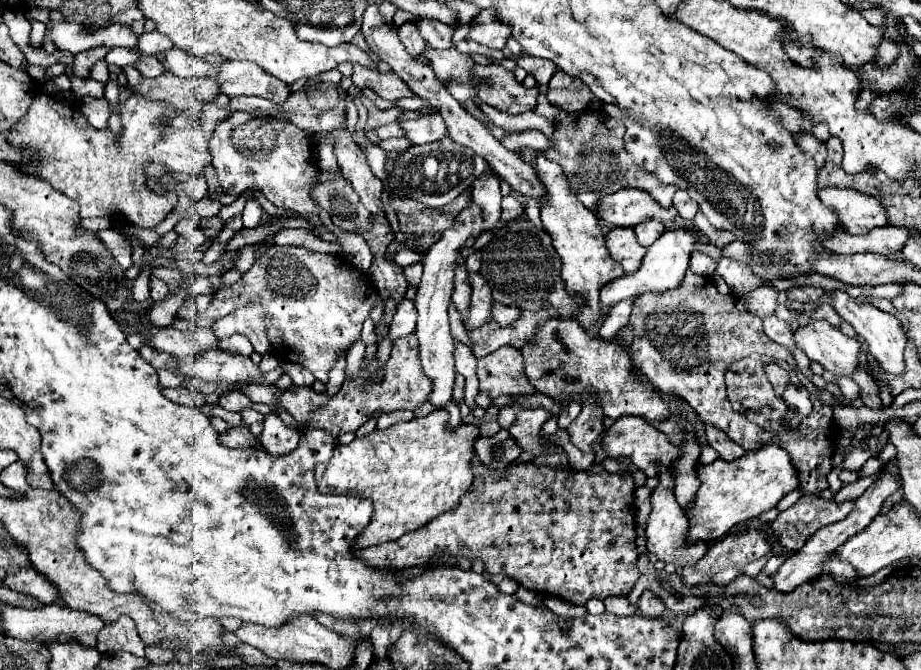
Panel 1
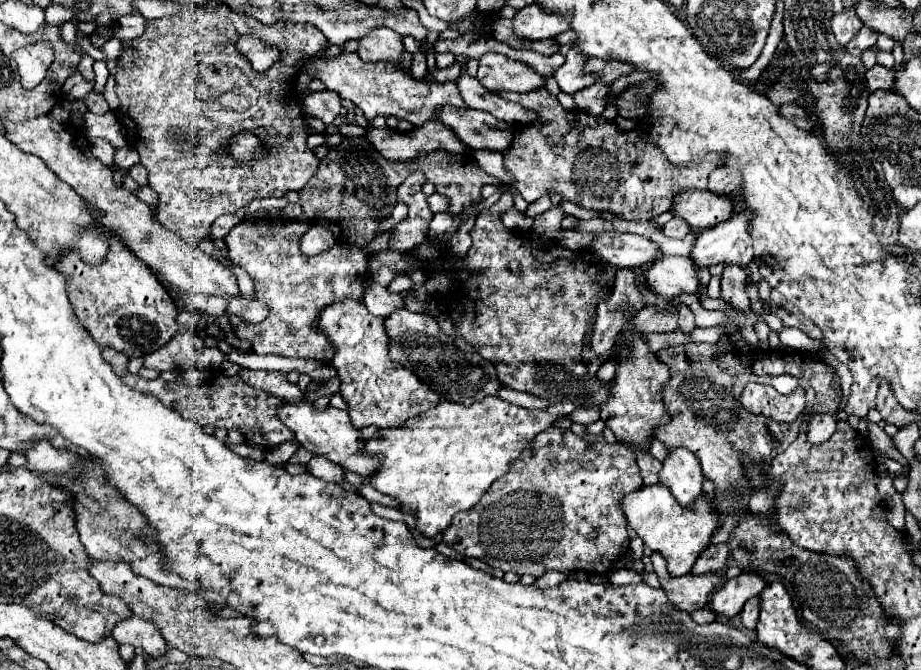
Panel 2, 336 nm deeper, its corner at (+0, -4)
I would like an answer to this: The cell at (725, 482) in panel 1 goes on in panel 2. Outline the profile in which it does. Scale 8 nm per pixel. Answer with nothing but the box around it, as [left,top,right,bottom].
[622,483,720,577]

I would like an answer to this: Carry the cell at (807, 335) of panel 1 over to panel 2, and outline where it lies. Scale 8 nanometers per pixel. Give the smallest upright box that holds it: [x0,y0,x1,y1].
[844,379,878,417]

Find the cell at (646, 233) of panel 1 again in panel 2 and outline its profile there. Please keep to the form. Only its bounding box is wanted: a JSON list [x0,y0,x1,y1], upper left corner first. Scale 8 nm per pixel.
[662,219,690,239]

